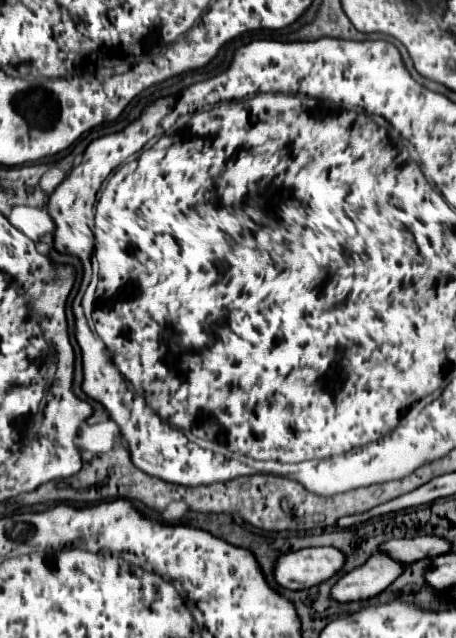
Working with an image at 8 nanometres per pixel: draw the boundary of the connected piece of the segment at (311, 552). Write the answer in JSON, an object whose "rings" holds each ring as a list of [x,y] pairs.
{"rings":[[[302,548],[282,554],[274,564],[274,578],[282,588],[302,590],[334,576],[344,564],[344,554],[336,548]]]}

